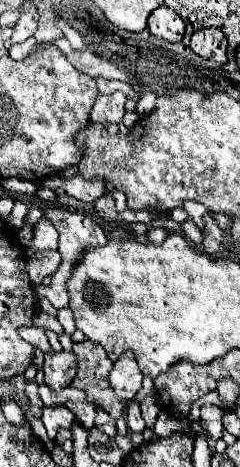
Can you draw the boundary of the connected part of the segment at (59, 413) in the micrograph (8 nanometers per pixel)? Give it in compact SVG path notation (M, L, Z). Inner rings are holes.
M44 406L42 408L42 422L44 422L46 430L48 430L48 436L54 438L58 428L62 428L62 426L70 428L72 426L74 414L66 406L52 406L52 408Z

